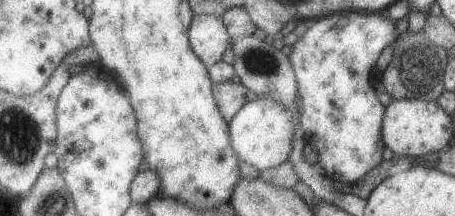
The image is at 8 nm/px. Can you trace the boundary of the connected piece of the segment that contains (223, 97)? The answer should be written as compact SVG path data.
M231 80L224 83L214 83L214 89L220 111L229 123L249 101L259 98L259 95L246 85L233 83Z

